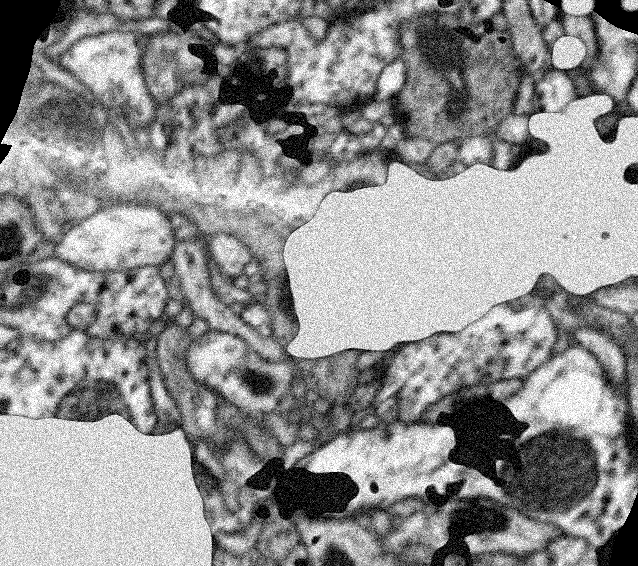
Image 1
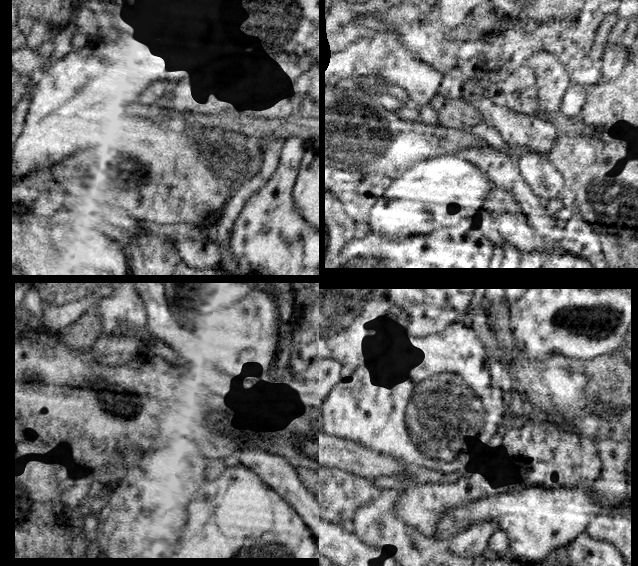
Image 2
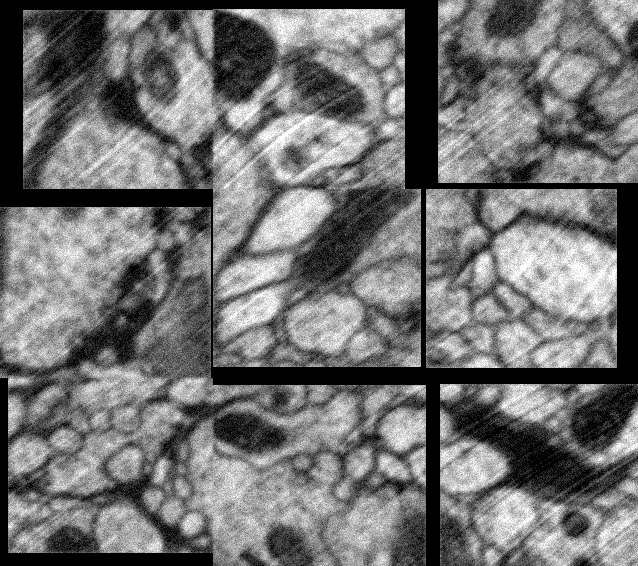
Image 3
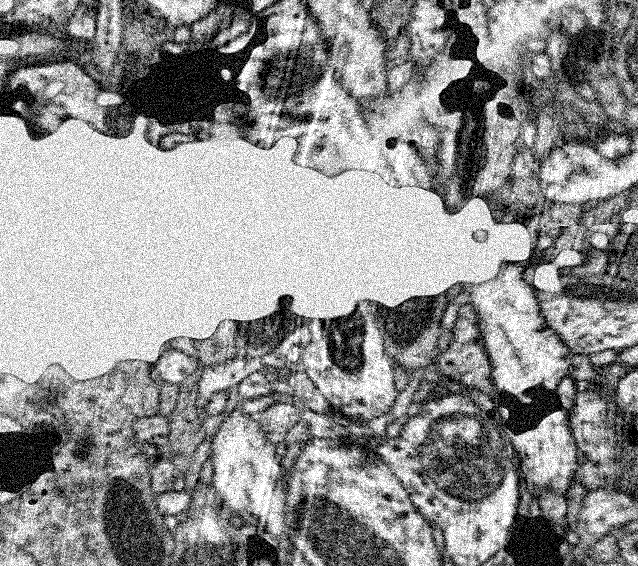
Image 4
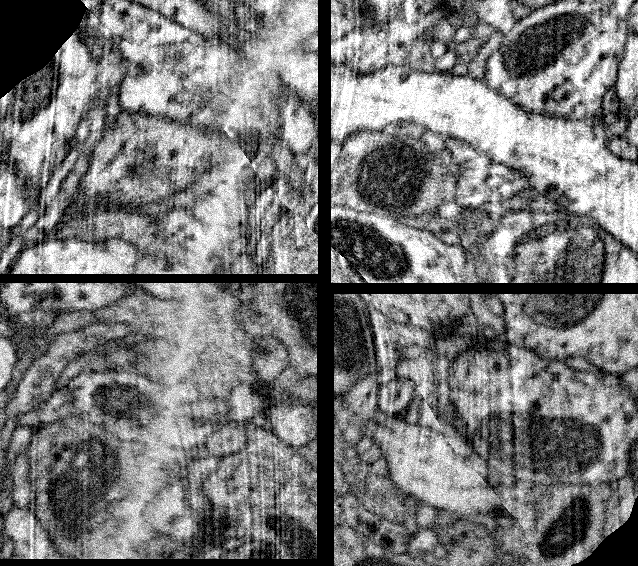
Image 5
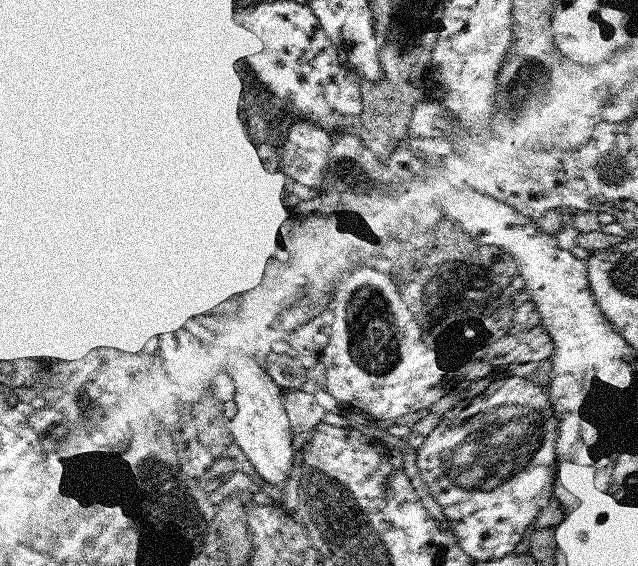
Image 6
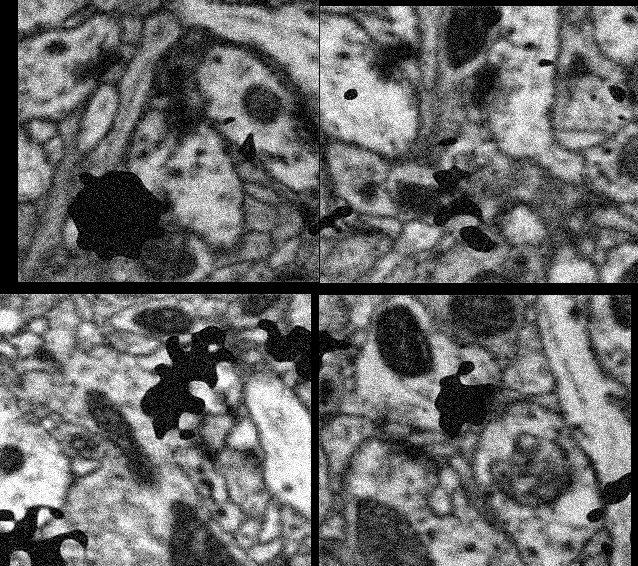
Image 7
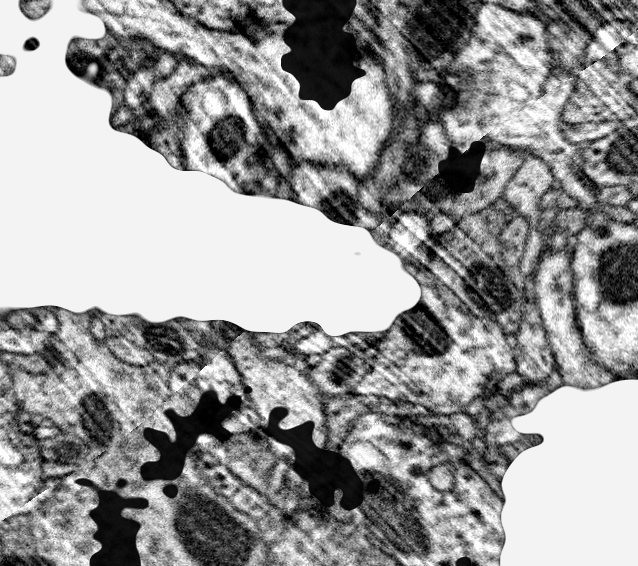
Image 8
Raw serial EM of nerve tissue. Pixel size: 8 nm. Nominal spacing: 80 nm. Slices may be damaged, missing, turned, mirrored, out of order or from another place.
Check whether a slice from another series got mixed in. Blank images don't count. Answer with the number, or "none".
3

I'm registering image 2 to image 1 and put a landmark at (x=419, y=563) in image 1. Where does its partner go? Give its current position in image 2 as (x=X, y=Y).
(x=189, y=135)

